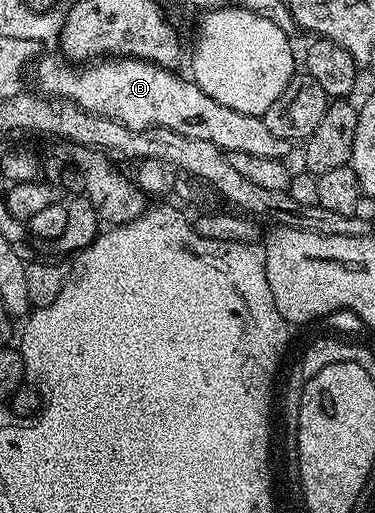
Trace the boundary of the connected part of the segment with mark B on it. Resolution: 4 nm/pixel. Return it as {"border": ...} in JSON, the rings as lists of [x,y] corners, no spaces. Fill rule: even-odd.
{"border":[[[42,54],[36,60],[37,65],[37,87],[36,90],[42,96],[52,97],[57,101],[68,101],[103,117],[111,117],[132,131],[142,131],[152,127],[171,129],[175,133],[183,133],[183,137],[199,137],[199,141],[211,141],[211,145],[220,147],[228,153],[238,150],[251,153],[257,157],[281,159],[288,153],[291,147],[290,140],[275,137],[267,129],[264,118],[259,115],[248,115],[247,113],[235,113],[235,109],[227,109],[227,105],[219,105],[192,78],[176,75],[176,70],[160,67],[154,63],[148,63],[146,59],[127,59],[124,57],[102,57],[96,61],[90,61],[78,70],[72,62],[66,61],[60,54]]]}

